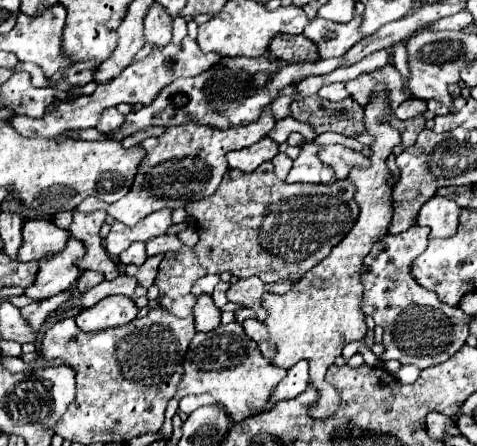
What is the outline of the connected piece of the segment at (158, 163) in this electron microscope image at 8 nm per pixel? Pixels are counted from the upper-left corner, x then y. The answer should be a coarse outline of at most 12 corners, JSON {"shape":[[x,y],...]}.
{"shape":[[190,118],[146,138],[122,200],[84,200],[134,226],[218,188],[226,154],[264,138],[276,118],[228,130]]}

